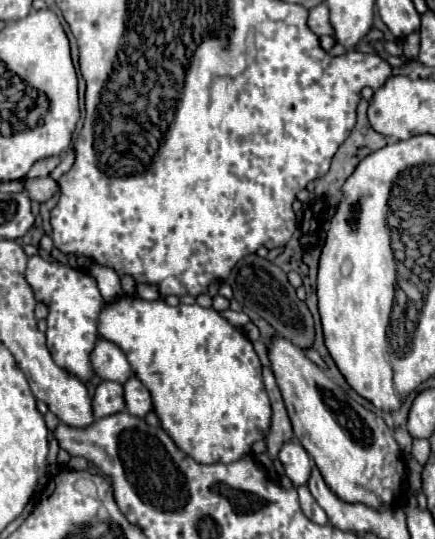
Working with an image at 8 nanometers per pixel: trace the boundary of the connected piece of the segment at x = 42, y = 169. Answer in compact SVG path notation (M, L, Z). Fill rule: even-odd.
M59 157L41 159L41 161L37 161L37 163L31 167L31 171L27 173L27 177L29 177L29 179L33 179L33 177L47 177L57 165L59 165Z

